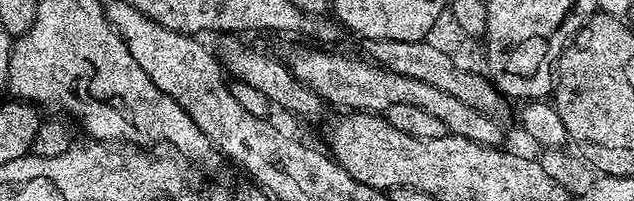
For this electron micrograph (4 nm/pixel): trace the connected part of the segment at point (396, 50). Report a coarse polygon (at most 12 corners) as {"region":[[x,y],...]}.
{"region":[[368,40],[366,59],[473,110],[509,104],[484,73],[461,70],[426,40]]}

